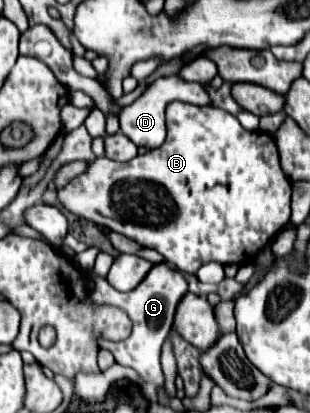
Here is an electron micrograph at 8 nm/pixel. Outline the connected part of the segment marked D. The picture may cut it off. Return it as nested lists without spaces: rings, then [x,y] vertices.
[[[166,76],[158,78],[148,86],[148,90],[130,106],[124,106],[120,112],[120,130],[124,136],[128,136],[136,146],[140,148],[158,148],[166,140],[166,106],[170,102],[186,102],[186,104],[196,104],[196,106],[206,106],[210,104],[210,98],[204,90],[202,84],[198,82],[184,82],[178,76]]]

